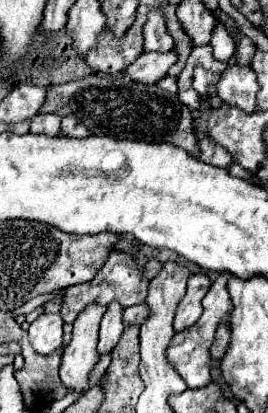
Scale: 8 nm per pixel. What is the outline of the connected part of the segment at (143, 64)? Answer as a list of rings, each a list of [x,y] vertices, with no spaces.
[[[175,49],[167,51],[167,53],[143,53],[133,65],[127,67],[127,73],[131,79],[145,83],[145,85],[153,85],[159,79],[163,79],[169,71],[171,65],[177,63],[177,53]]]

